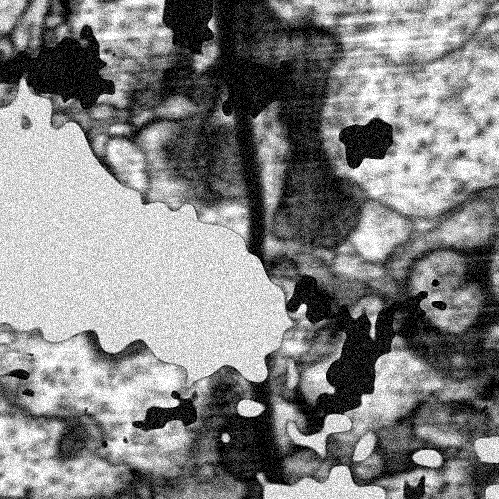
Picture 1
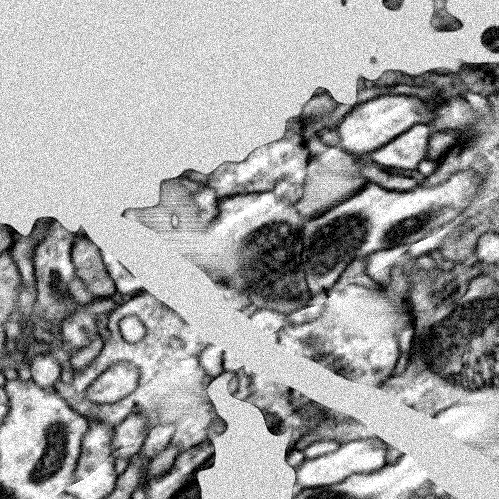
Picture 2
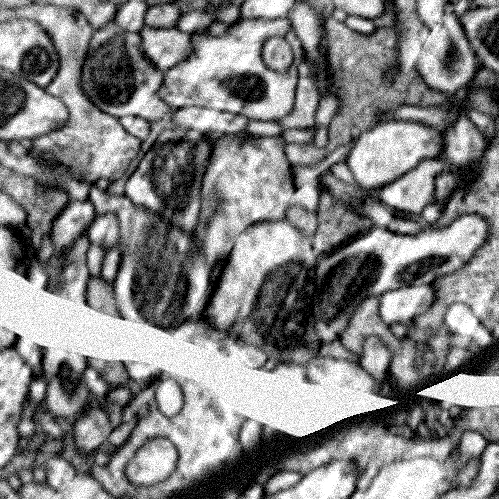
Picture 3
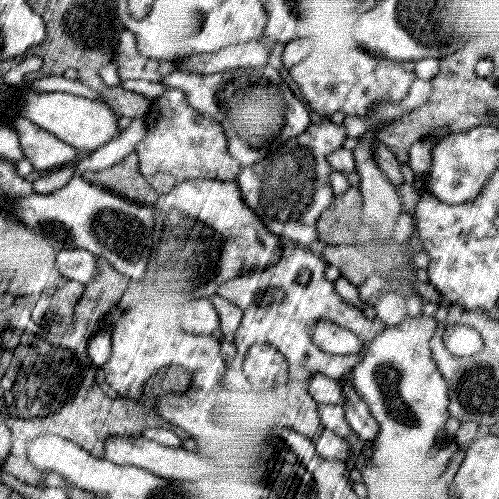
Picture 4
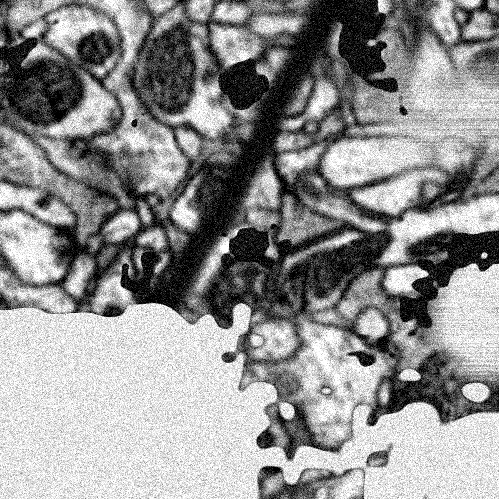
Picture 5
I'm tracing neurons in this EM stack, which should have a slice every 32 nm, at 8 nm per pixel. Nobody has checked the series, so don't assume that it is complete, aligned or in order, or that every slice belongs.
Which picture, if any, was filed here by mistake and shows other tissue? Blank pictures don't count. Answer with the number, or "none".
1

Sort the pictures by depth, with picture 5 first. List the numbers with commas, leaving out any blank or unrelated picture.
5, 3, 2, 4

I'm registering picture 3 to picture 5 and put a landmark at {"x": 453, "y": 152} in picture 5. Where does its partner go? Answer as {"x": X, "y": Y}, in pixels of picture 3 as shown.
{"x": 465, "y": 138}

